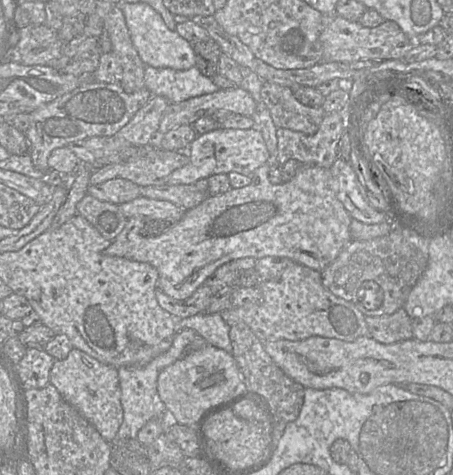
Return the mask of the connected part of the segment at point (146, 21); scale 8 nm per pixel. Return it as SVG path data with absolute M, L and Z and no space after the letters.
M144 2L117 4L120 4L132 43L145 65L174 70L188 70L195 66L193 45L176 31L170 30L154 8Z

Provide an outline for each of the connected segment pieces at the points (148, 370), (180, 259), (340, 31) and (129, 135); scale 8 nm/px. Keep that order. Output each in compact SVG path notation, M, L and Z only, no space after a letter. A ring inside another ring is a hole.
M190 328L180 329L176 332L171 347L143 366L122 366L118 368L119 384L121 390L121 406L123 421L117 433L117 439L136 439L139 430L151 419L163 417L166 411L157 391L157 377L167 366L183 356L183 352L196 336L196 331Z
M267 108L258 112L256 127L262 133L269 158L254 171L249 185L231 188L220 195L207 197L196 207L185 210L180 220L169 223L167 228L156 236L142 235L141 230L144 230L146 222L136 217L129 218L123 230L102 253L149 263L158 271L157 288L176 300L189 298L219 266L239 258L285 257L322 272L352 240L350 234L352 217L337 197L335 181L328 168L302 164L291 180L272 184L269 180L269 171L272 165L278 165L276 164L278 139L277 127Z
M335 15L324 22L319 35L321 43L321 62L355 63L361 60L401 59L416 45L417 39L410 39L394 21L386 20L381 25L368 28L359 21L351 22Z
M152 96L114 136L134 146L149 144L151 135L158 130L161 117L169 104L162 96Z

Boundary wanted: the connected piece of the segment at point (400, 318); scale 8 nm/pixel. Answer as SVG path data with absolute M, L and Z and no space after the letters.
M398 309L391 315L366 316L365 320L369 329L370 336L383 344L393 344L399 341L413 338L411 319L406 310Z

